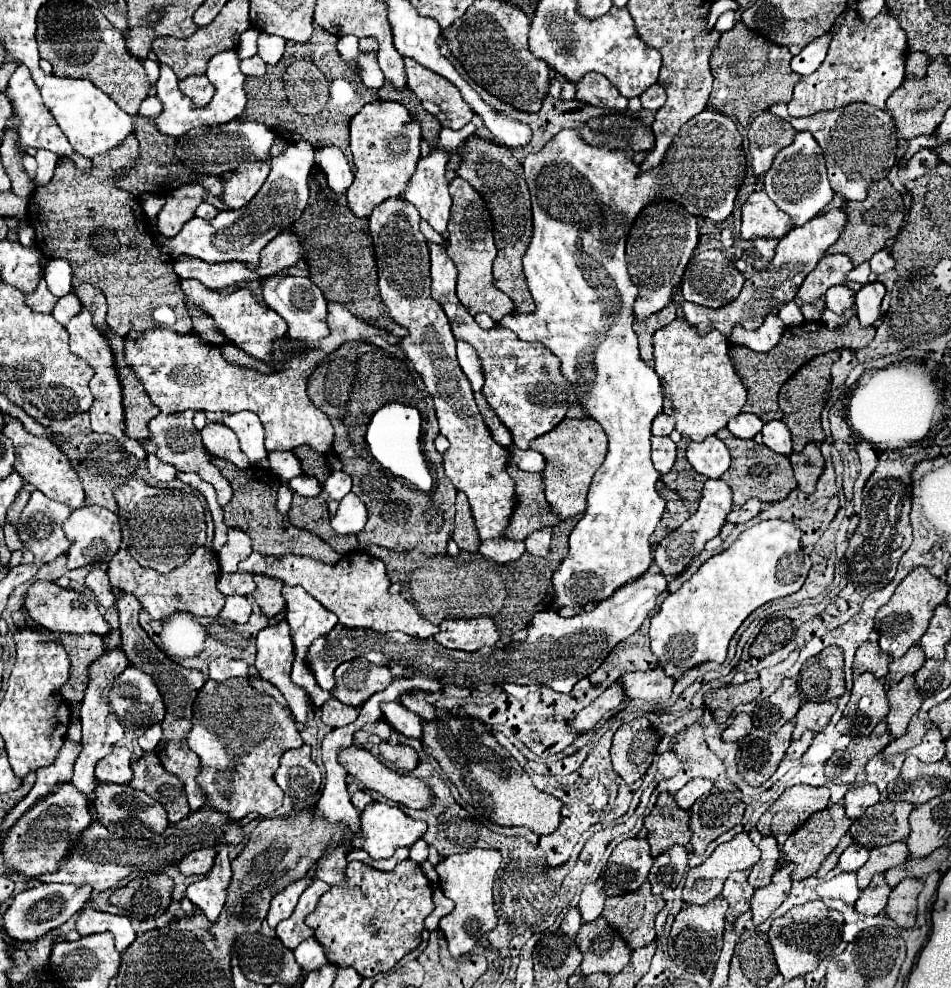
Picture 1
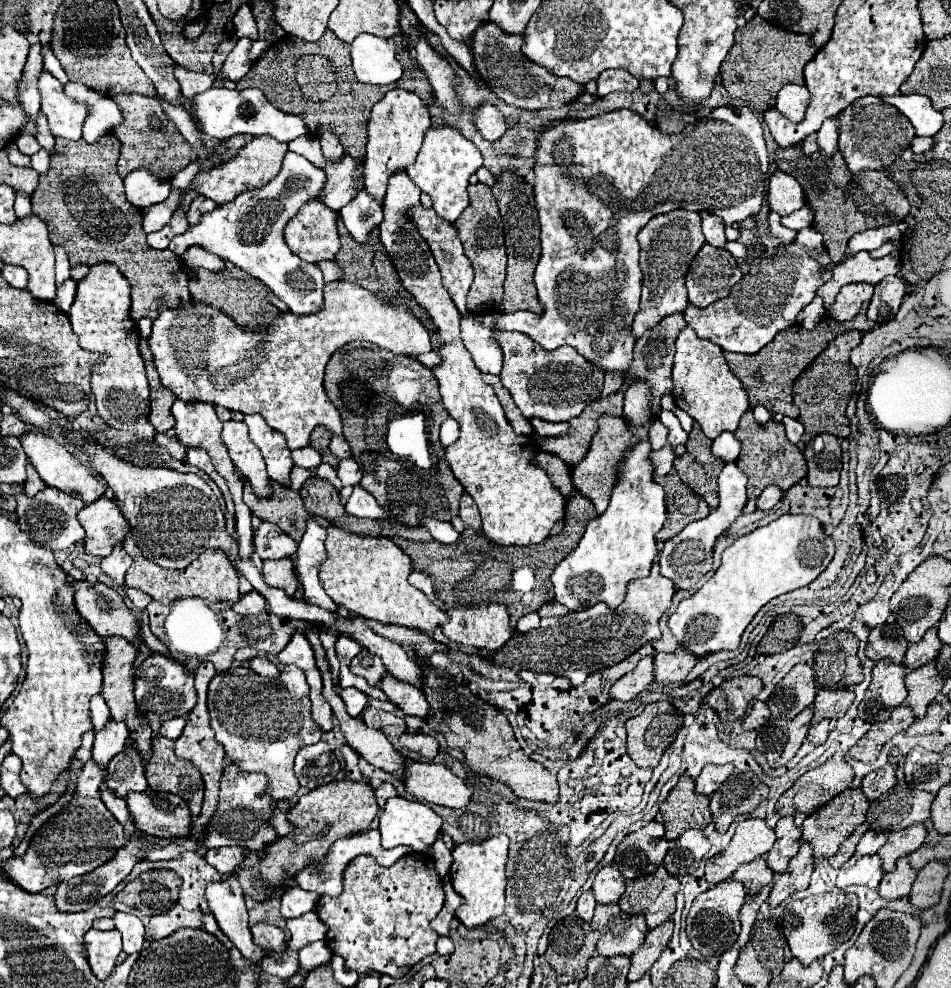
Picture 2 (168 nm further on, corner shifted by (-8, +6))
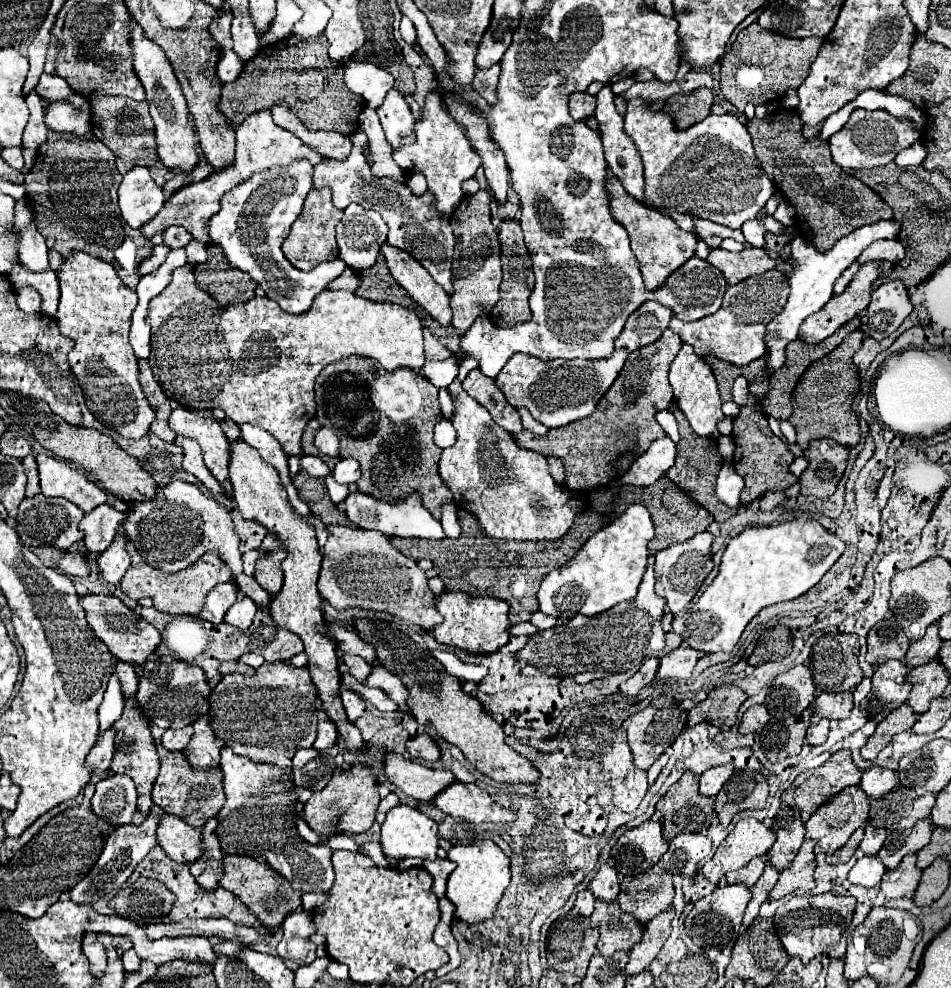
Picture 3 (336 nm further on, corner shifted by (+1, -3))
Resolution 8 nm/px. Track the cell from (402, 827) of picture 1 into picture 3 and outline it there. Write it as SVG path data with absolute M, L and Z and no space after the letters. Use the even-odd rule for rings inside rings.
M396 805L382 825L382 849L392 859L436 859L438 823L408 805Z

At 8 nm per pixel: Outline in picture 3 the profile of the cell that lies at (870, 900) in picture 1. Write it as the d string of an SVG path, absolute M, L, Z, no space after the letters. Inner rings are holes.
M916 853L906 855L896 869L890 869L884 873L880 881L880 891L888 899L914 897L920 875L922 875L922 869L918 869L916 865Z

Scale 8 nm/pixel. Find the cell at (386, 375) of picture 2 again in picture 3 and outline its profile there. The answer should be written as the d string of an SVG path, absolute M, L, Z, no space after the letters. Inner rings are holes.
M356 355L334 361L326 365L316 379L316 419L320 425L330 427L338 435L340 457L354 457L360 461L362 477L358 479L358 491L376 499L396 501L414 489L420 489L424 507L432 513L432 517L440 519L440 507L452 501L452 493L438 475L438 459L442 449L438 449L432 441L432 427L442 419L442 411L438 405L436 387L428 385L420 373L414 369L396 369L394 373L388 373L378 361ZM404 437L412 437L412 441L416 441L416 445L412 445L412 453L404 453L404 449L400 449L400 445L404 445Z

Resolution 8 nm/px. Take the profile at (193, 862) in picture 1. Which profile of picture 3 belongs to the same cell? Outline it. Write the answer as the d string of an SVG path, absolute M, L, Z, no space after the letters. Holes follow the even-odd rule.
M226 855L224 857L224 877L220 879L220 885L228 891L232 891L244 907L270 931L274 933L282 921L294 913L300 907L302 893L292 889L290 881L284 879L280 873L276 873L270 865L260 863L248 855Z

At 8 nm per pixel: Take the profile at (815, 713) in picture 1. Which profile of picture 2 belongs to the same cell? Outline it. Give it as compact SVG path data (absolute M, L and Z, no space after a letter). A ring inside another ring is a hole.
M819 690L813 702L813 720L811 724L817 724L825 718L837 720L845 716L847 708L851 706L855 694L853 690Z

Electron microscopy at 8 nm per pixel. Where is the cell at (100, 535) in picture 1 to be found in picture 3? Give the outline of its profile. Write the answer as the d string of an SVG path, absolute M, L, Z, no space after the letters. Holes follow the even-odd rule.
M100 505L94 511L86 513L80 521L80 531L84 531L84 543L88 551L104 551L112 543L116 527L124 519L126 515L110 505Z

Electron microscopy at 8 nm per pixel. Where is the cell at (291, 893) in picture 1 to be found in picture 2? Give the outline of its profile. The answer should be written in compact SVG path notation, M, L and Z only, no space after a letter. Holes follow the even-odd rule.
M293 886L281 898L281 916L295 918L295 916L301 916L305 912L311 912L317 908L317 900L319 900L319 894L307 892L299 886Z

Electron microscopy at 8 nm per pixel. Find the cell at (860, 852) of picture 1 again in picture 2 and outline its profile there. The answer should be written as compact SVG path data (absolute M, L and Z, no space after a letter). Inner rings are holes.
M867 830L863 834L863 838L857 844L857 856L873 856L877 854L877 850L887 842L885 834L877 834L873 830Z

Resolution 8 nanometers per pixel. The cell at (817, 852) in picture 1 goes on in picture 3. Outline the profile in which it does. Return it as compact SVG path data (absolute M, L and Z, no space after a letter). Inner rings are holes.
M858 785L842 789L836 797L828 799L820 809L816 809L816 813L806 823L806 839L816 841L814 853L816 855L820 855L820 853L830 855L830 853L838 851L858 827L866 825L868 809L870 809L870 797Z

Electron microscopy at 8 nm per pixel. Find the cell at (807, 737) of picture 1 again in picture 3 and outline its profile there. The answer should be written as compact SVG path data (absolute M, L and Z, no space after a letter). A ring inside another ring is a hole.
M822 719L820 723L816 725L810 725L808 727L808 733L806 733L806 743L808 745L822 745L828 737L828 719Z

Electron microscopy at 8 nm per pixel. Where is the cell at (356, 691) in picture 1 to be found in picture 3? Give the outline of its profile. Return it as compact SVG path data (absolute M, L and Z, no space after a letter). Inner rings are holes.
M346 653L342 659L344 659L344 663L348 665L350 673L352 673L360 683L364 683L366 677L368 677L368 673L372 671L372 665L368 665L364 659L354 657L354 655L350 655L350 653Z

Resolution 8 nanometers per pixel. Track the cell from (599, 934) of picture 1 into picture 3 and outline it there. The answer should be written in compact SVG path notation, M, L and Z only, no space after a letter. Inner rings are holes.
M596 901L590 921L600 931L598 951L604 957L612 957L616 951L630 951L642 937L642 925L632 915L622 913L618 901Z

